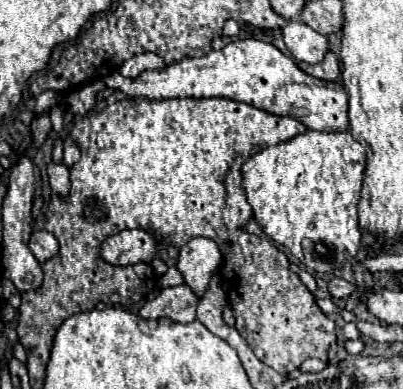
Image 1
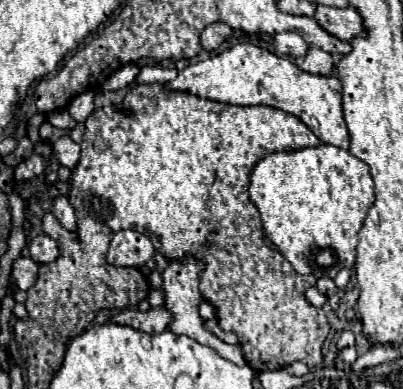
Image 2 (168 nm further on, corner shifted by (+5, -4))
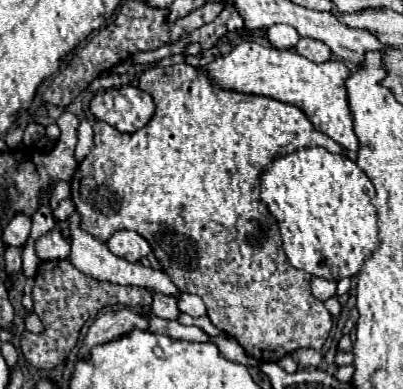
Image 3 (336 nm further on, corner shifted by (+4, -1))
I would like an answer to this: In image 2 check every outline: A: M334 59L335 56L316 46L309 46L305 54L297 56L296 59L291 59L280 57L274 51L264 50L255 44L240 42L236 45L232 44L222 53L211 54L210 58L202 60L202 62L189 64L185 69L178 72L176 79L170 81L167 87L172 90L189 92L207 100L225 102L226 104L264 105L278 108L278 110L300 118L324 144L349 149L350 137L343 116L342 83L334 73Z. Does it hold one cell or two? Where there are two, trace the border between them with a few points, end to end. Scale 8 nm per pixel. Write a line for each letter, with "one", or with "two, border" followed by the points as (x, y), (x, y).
A: two, border (293, 59), (297, 65), (306, 71), (322, 75), (334, 73)

